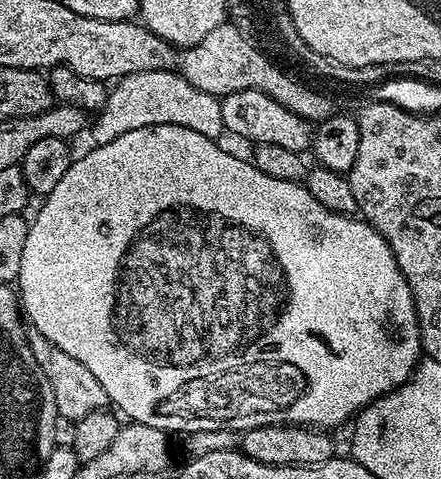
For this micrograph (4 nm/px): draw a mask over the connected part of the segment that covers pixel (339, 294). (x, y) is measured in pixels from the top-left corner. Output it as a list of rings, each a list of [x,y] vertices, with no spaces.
[[[149,126],[148,128],[136,128],[132,132],[124,132],[124,136],[116,136],[103,146],[94,146],[90,148],[83,158],[75,157],[71,161],[70,167],[64,172],[60,179],[60,184],[52,188],[50,194],[41,199],[42,207],[38,210],[38,215],[32,218],[30,222],[30,231],[28,240],[24,240],[24,260],[20,260],[20,272],[16,279],[16,290],[20,295],[20,305],[25,321],[39,334],[43,334],[60,352],[68,352],[72,360],[80,360],[96,380],[100,380],[100,388],[104,388],[107,399],[119,406],[117,409],[123,415],[127,414],[130,422],[139,422],[148,424],[152,428],[160,428],[167,432],[173,430],[186,430],[193,432],[195,430],[212,430],[221,427],[221,422],[231,422],[237,424],[242,418],[242,414],[254,414],[254,410],[270,410],[270,398],[298,398],[298,374],[306,374],[306,394],[298,398],[302,402],[302,424],[313,424],[318,428],[331,428],[338,426],[346,417],[357,415],[359,411],[370,405],[375,398],[381,398],[382,395],[390,393],[391,390],[402,385],[403,382],[410,380],[410,375],[414,372],[414,367],[420,361],[420,355],[423,353],[422,337],[418,331],[418,317],[414,307],[414,297],[388,248],[388,244],[361,217],[351,216],[348,214],[338,214],[335,210],[324,208],[317,200],[306,191],[305,185],[288,180],[272,180],[272,176],[264,176],[260,168],[256,168],[253,161],[237,158],[234,154],[229,154],[226,150],[218,147],[219,143],[208,136],[200,136],[192,128],[180,128],[179,126]]]

